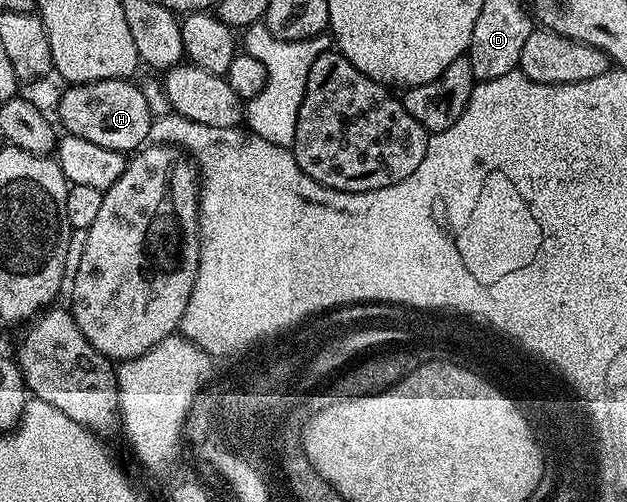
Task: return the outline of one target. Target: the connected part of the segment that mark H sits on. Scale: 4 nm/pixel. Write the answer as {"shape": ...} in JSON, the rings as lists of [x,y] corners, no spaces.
{"shape":[[[131,79],[99,80],[65,87],[60,96],[60,120],[70,136],[86,138],[94,146],[106,146],[125,154],[135,153],[149,143],[154,115],[144,97],[144,89]]]}

